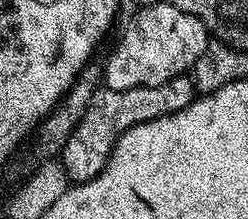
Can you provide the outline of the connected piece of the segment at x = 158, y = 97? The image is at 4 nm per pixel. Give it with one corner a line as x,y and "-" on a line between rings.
183,75
173,77
168,83
156,87
132,87
128,91
112,91
105,87
95,88
90,105
84,111
80,123
68,135
60,150
60,160
71,182
90,181
106,166
118,136
133,125
151,121
157,117
167,117
188,107
194,101
196,90
193,80

